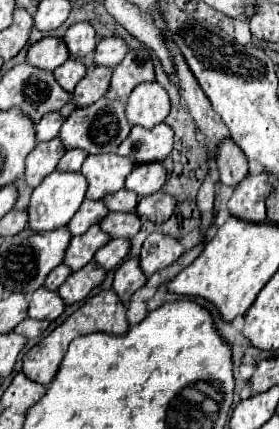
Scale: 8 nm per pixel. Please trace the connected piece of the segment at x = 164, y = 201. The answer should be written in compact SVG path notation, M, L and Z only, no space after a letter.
M157 191L153 195L141 197L141 201L137 205L137 215L145 217L153 223L163 223L173 215L173 209L175 209L175 197L163 193L163 191Z

